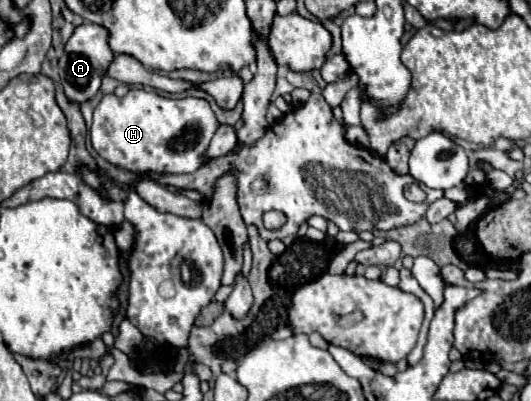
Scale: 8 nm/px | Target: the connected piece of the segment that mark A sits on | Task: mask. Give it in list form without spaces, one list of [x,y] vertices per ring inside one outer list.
[[[82,23],[80,27],[76,27],[74,35],[68,39],[64,53],[60,57],[60,83],[64,87],[66,99],[78,105],[94,99],[112,59],[114,55],[108,47],[108,31],[104,27],[94,23]]]

